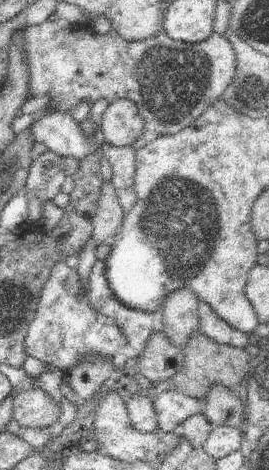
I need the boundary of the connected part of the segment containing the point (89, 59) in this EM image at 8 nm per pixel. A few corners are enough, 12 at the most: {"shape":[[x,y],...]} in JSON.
{"shape":[[65,18],[22,33],[29,97],[125,98],[175,135],[234,78],[228,36],[126,40]]}

